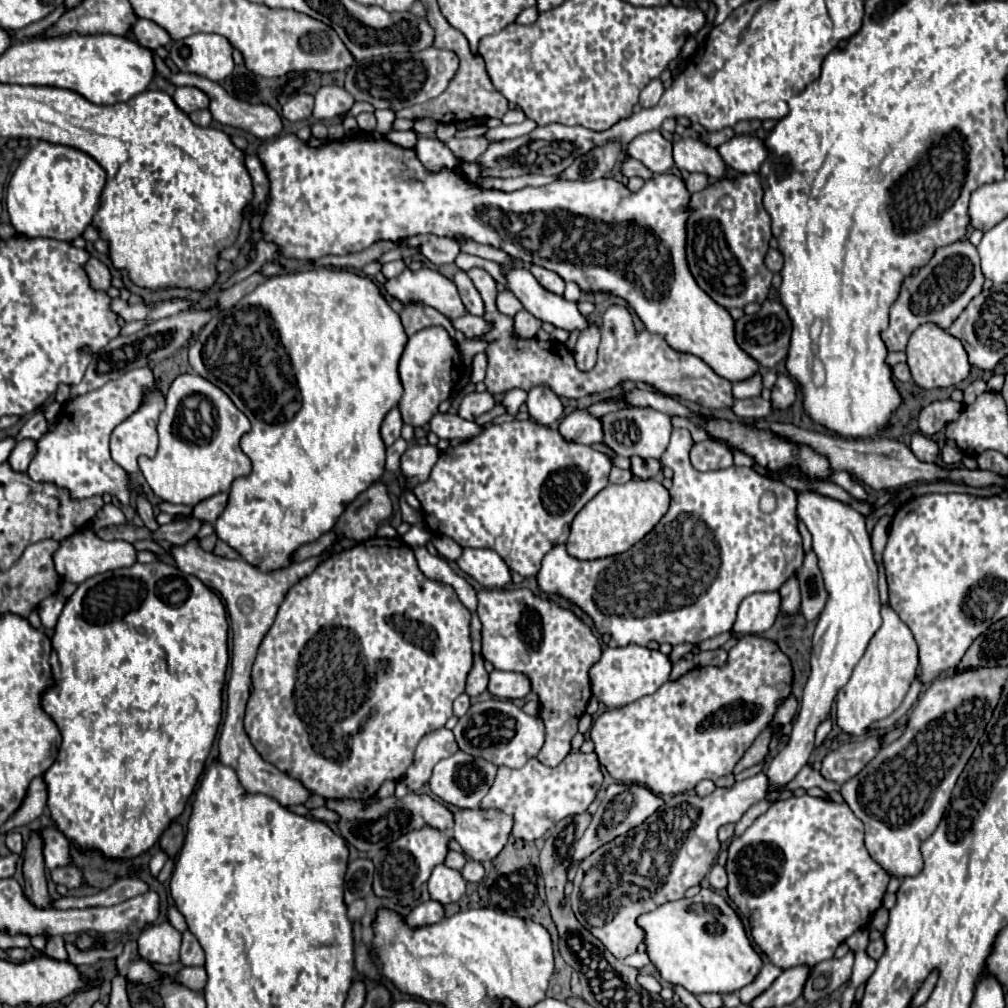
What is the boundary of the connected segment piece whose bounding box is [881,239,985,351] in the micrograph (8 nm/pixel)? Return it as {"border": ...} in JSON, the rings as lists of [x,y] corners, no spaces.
{"border":[[[957,241],[931,257],[931,261],[921,267],[915,277],[907,277],[899,299],[891,305],[889,313],[889,327],[881,333],[889,351],[905,351],[911,333],[923,323],[935,323],[943,329],[949,329],[951,323],[961,315],[961,311],[969,305],[969,301],[981,293],[983,287],[983,273],[979,267],[979,255],[971,241]]]}

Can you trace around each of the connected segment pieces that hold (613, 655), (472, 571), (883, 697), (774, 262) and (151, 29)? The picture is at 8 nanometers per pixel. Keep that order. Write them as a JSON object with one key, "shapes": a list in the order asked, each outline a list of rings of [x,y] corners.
{"shapes":[[[[627,645],[621,649],[605,647],[601,659],[593,663],[589,669],[591,693],[597,701],[605,703],[609,709],[623,707],[645,695],[655,693],[665,681],[669,681],[669,673],[671,673],[671,661],[661,651],[651,651],[639,645]]],[[[463,549],[457,565],[487,589],[503,589],[511,583],[511,569],[493,549]]],[[[889,605],[881,607],[881,617],[883,623],[871,637],[865,655],[859,659],[851,679],[837,691],[835,697],[837,725],[851,735],[863,735],[867,733],[869,723],[889,717],[905,699],[917,673],[917,643],[913,633]]],[[[769,249],[769,253],[765,255],[765,265],[767,265],[773,273],[779,273],[781,267],[783,267],[783,255],[781,255],[777,249]]],[[[137,19],[137,23],[133,25],[133,35],[135,35],[137,43],[141,43],[143,47],[149,47],[153,51],[157,47],[171,43],[169,33],[163,27],[159,27],[159,25],[155,25],[153,21],[147,21],[147,19]]]]}

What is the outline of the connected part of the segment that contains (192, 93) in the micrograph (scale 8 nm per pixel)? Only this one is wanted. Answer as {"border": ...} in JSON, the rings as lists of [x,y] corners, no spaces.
{"border":[[[177,87],[173,101],[177,107],[185,113],[193,113],[197,109],[207,109],[209,107],[209,97],[197,87]]]}

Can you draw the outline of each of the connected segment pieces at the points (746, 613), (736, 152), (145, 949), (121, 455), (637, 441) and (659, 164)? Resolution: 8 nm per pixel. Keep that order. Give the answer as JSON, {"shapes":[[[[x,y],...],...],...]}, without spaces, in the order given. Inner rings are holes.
{"shapes":[[[[777,591],[753,593],[739,605],[737,621],[733,625],[735,635],[759,635],[765,633],[777,619],[781,597]]],[[[737,135],[717,149],[723,161],[739,173],[757,173],[767,157],[765,143],[753,135]]],[[[159,923],[147,927],[139,937],[139,955],[143,959],[153,959],[157,963],[179,961],[181,933],[169,923]],[[155,929],[155,931],[149,931]]],[[[155,381],[153,387],[145,387],[143,389],[143,403],[139,407],[139,411],[135,411],[133,415],[129,415],[125,421],[121,421],[113,433],[111,433],[111,455],[113,459],[127,471],[127,473],[137,473],[137,457],[147,455],[153,457],[157,451],[157,419],[159,413],[165,407],[165,397],[159,389],[159,383]]],[[[623,407],[619,411],[603,415],[601,425],[603,425],[603,443],[609,449],[613,449],[617,455],[625,455],[625,457],[639,455],[639,457],[655,457],[655,459],[659,459],[665,453],[673,429],[671,417],[651,407]]],[[[661,131],[641,133],[627,147],[627,155],[645,163],[653,173],[667,173],[673,169],[671,141],[667,141]]]]}

